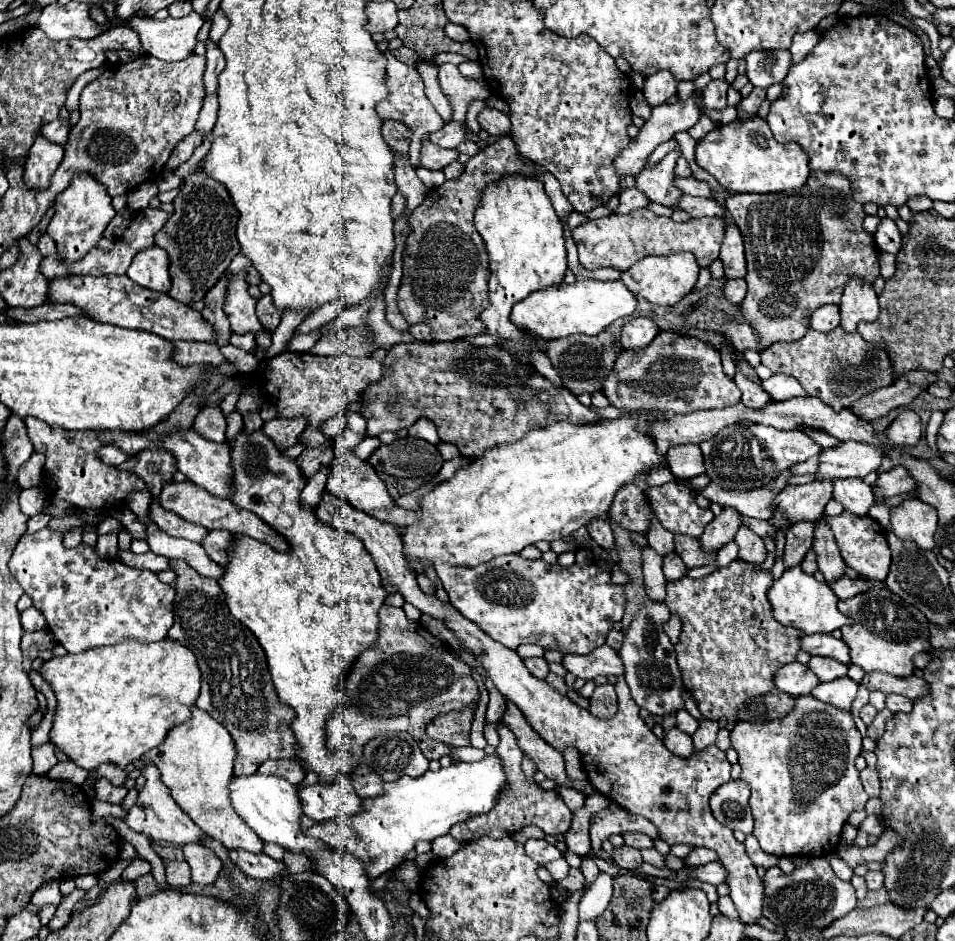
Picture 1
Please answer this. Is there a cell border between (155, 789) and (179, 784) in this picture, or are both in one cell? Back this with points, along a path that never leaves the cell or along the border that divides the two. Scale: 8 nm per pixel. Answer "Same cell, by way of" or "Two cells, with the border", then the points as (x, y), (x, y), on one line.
Two cells, with the border (147, 763), (157, 766), (157, 769), (161, 772), (161, 779), (168, 787), (171, 797), (175, 799), (177, 805), (205, 833)

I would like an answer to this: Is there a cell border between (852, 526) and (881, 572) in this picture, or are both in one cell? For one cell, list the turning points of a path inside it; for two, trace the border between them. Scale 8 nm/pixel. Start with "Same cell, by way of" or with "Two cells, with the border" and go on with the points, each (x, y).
Same cell, by way of (858, 553), (879, 564)

